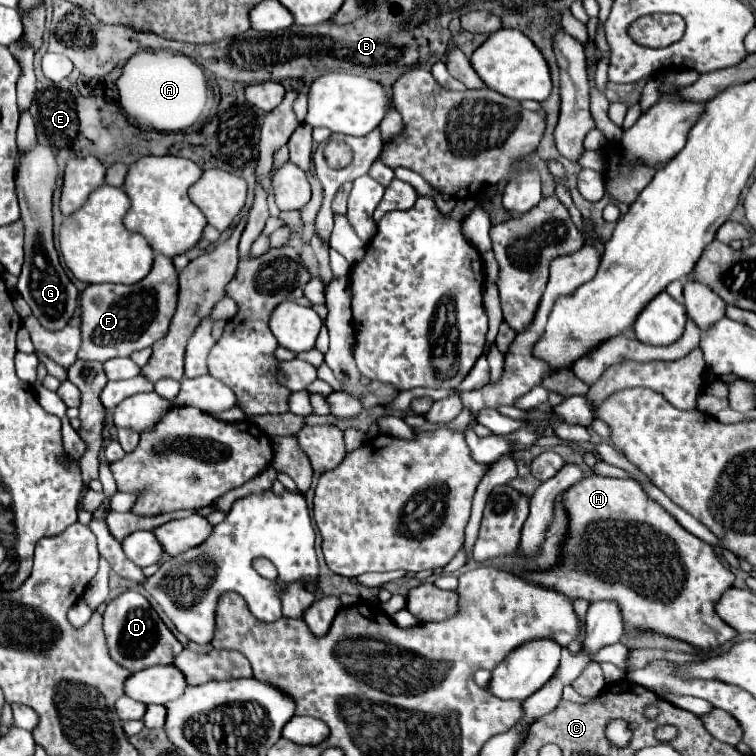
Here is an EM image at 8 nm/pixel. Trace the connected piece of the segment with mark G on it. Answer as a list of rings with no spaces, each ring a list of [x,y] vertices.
[[[36,142],[32,148],[20,154],[16,166],[16,196],[20,202],[20,218],[24,222],[24,266],[18,278],[18,292],[30,304],[38,322],[48,330],[64,328],[78,304],[78,290],[60,266],[60,258],[54,248],[52,194],[58,176],[60,170],[56,150],[52,146]]]

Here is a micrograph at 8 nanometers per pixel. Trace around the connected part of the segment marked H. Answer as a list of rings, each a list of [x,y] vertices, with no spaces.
[[[592,474],[564,494],[564,506],[570,514],[570,538],[564,546],[564,562],[560,568],[530,574],[530,582],[554,588],[568,598],[580,596],[590,602],[598,602],[602,598],[618,600],[630,634],[658,632],[694,644],[702,652],[736,638],[736,630],[730,628],[714,610],[716,600],[734,586],[734,574],[720,562],[710,544],[684,530],[670,512],[642,490],[638,482]]]

